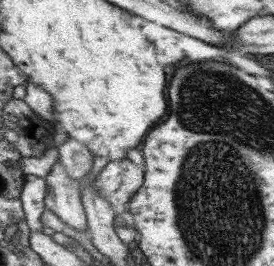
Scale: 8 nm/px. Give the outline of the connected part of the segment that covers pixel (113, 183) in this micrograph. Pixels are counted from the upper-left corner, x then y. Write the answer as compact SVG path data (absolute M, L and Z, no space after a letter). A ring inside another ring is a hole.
M130 159L110 161L95 176L95 186L117 210L117 216L127 212L129 200L140 190L143 181L143 170Z

